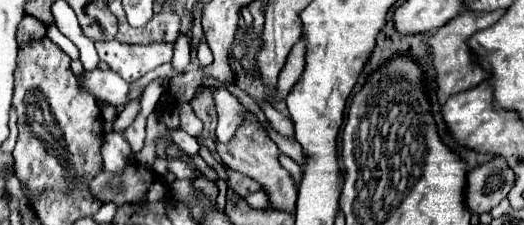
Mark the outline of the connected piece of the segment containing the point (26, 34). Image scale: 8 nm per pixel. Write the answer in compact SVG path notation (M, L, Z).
M25 16L19 23L16 39L18 46L28 44L34 40L40 40L46 35L46 28L38 20Z

